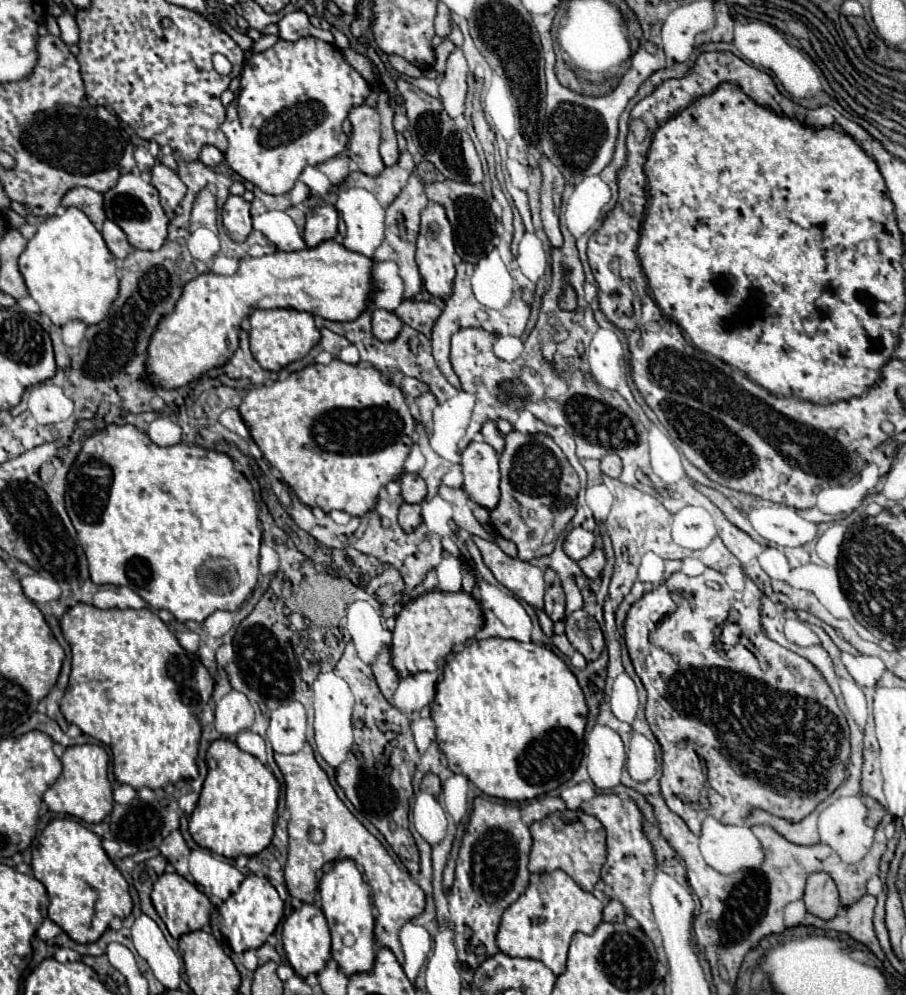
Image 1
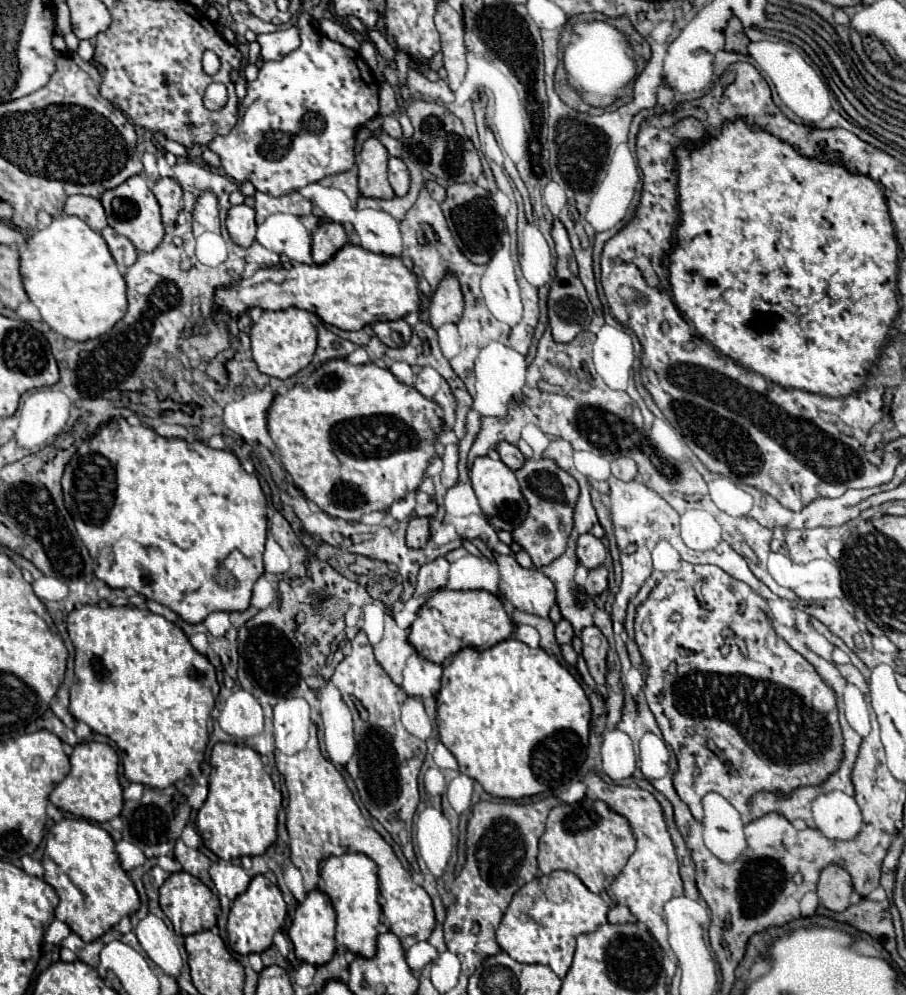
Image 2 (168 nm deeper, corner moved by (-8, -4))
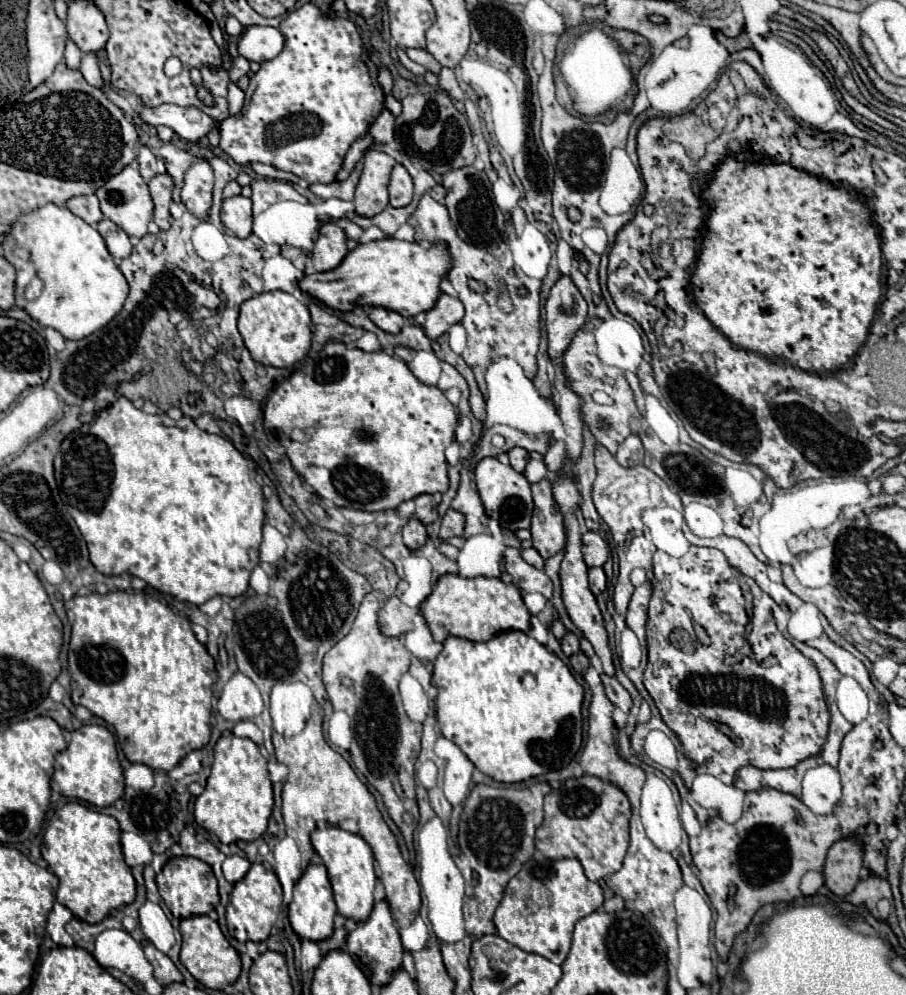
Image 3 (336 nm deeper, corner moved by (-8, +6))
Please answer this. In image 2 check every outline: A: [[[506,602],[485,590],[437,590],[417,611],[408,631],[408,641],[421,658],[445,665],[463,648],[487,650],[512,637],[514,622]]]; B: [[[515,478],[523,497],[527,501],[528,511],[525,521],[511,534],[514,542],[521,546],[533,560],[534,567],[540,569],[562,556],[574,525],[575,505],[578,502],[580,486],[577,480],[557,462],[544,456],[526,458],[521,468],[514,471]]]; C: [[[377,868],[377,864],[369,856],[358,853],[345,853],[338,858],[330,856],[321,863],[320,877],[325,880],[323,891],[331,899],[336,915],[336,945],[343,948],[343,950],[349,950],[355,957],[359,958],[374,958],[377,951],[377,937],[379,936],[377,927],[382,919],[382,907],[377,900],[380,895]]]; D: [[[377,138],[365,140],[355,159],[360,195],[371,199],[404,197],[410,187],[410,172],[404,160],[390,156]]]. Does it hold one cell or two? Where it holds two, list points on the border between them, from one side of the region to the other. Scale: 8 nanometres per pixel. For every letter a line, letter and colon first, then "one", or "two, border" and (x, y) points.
A: one
B: one
C: one
D: two, border (390, 156), (387, 161), (387, 178), (396, 195)

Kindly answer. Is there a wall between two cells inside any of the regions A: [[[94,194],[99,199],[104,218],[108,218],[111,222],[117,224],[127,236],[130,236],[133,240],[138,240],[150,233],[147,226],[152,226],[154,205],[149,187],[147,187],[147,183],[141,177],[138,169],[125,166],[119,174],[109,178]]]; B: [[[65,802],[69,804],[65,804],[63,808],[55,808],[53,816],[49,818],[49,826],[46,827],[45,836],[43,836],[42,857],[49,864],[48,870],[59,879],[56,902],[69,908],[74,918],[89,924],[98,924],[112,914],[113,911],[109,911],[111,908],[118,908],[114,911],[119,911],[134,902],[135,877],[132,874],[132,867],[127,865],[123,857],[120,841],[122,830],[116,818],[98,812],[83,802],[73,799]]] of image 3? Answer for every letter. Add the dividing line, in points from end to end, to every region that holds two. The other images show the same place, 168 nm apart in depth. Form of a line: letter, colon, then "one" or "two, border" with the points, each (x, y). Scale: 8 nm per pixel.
A: one
B: one

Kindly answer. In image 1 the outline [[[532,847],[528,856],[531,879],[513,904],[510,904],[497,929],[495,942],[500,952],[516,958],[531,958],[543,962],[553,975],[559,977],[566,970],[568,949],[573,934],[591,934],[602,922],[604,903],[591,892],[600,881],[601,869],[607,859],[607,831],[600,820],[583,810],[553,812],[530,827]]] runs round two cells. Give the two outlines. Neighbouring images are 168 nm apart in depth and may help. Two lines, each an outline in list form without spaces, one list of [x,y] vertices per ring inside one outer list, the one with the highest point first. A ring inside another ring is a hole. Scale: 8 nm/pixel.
[[[566,809],[534,822],[530,834],[532,847],[528,856],[528,869],[531,875],[562,870],[585,892],[597,888],[601,869],[607,859],[607,831],[600,820],[580,809]]]
[[[554,870],[554,872],[540,875],[531,875],[525,891],[522,891],[519,898],[503,912],[501,923],[499,923],[495,936],[495,942],[500,952],[504,952],[507,956],[539,960],[539,962],[543,962],[553,972],[554,976],[559,977],[566,970],[571,937],[577,932],[582,932],[587,935],[591,934],[602,922],[603,909],[603,902],[597,899],[591,892],[582,890],[562,870]]]

